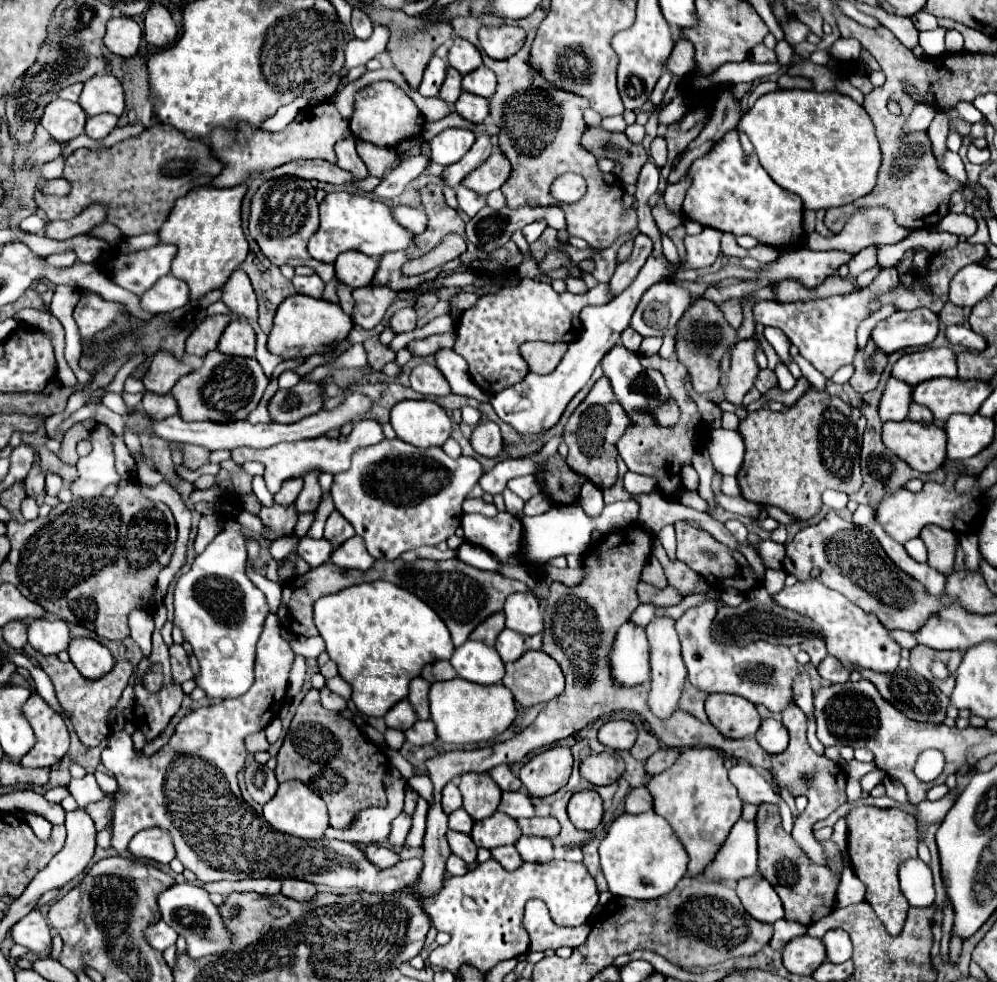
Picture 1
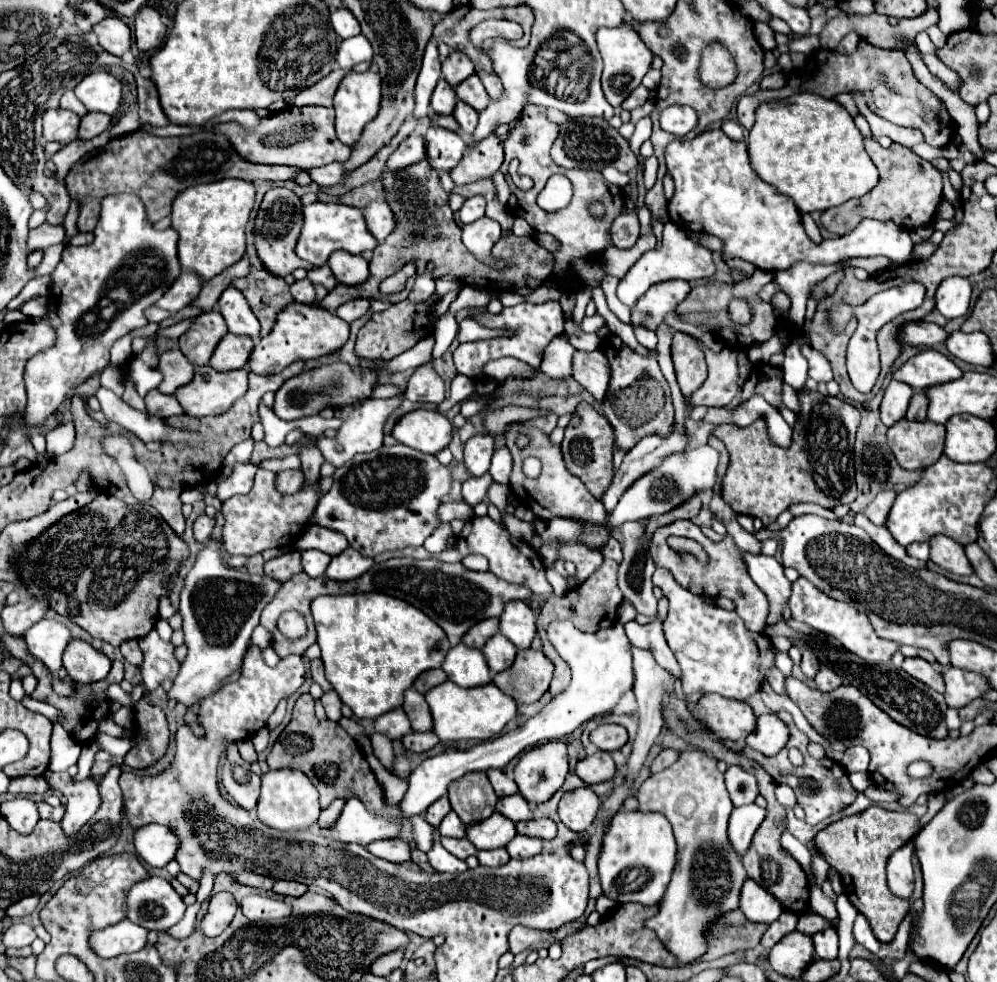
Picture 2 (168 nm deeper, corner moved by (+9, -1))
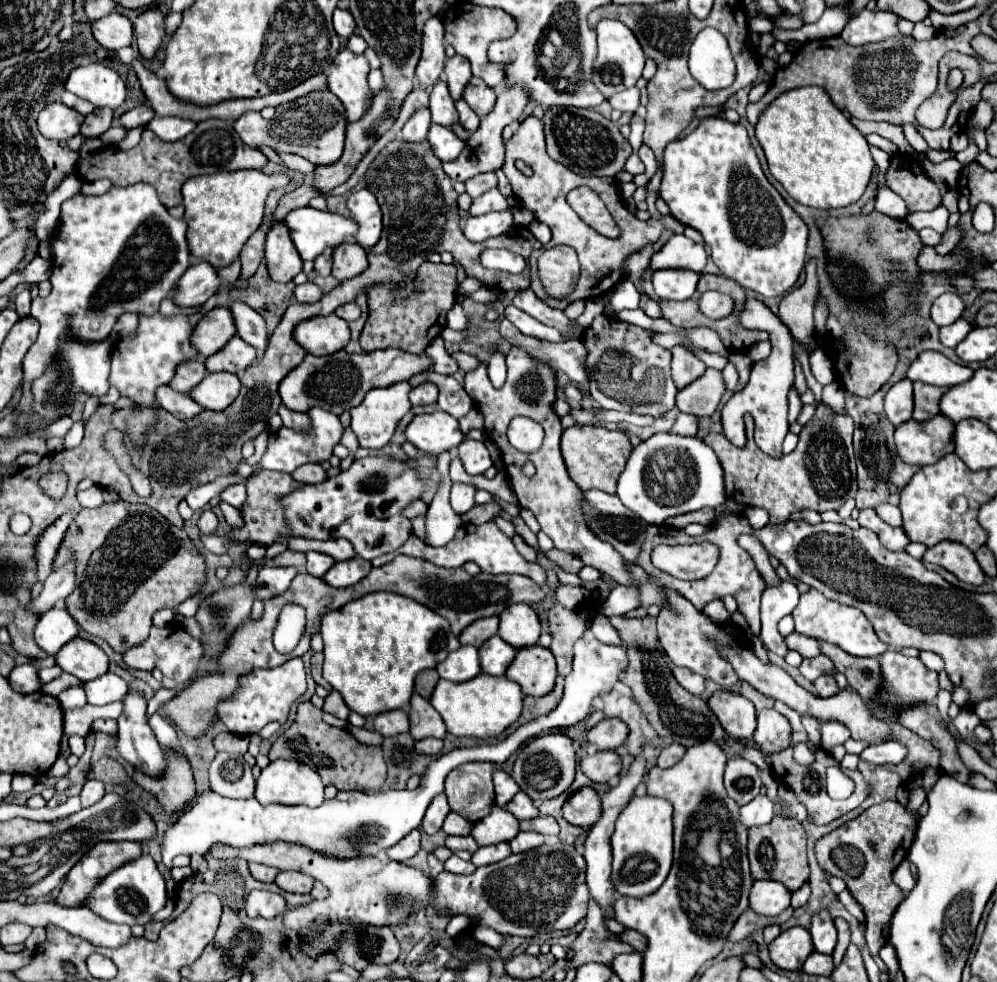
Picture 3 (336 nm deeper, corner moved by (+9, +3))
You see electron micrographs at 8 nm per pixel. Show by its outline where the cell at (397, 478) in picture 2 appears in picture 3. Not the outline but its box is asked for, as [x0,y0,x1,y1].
[283,456,425,560]

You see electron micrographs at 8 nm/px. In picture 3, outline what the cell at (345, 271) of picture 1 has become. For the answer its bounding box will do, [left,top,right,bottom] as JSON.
[333,242,367,280]

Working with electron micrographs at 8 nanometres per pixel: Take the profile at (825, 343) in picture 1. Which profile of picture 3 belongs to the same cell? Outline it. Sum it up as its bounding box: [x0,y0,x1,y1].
[809,354,835,384]

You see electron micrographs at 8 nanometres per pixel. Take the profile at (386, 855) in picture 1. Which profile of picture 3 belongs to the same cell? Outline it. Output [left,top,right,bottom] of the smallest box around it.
[385,830,421,862]

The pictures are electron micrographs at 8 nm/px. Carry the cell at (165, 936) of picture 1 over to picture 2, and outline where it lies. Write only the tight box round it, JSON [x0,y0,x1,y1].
[89,920,147,958]

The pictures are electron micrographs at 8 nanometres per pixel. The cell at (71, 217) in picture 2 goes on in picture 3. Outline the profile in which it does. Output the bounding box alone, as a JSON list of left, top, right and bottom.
[81,178,111,196]

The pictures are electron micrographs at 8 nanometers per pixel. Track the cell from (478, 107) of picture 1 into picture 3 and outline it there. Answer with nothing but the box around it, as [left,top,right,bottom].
[455,98,479,132]

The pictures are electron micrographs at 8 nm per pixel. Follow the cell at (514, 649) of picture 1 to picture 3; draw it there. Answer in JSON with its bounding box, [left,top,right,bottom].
[479,636,515,676]

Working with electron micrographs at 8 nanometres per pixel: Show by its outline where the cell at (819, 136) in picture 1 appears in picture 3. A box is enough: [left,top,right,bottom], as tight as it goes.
[755,86,875,210]

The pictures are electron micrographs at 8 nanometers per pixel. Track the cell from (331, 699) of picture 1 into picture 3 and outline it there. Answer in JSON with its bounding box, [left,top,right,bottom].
[323,690,349,720]

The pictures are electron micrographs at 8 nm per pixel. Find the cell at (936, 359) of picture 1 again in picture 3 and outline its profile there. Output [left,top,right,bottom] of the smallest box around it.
[907,350,973,386]

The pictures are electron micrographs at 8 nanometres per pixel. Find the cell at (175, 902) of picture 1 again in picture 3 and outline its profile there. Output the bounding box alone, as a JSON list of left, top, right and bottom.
[85,856,167,926]

